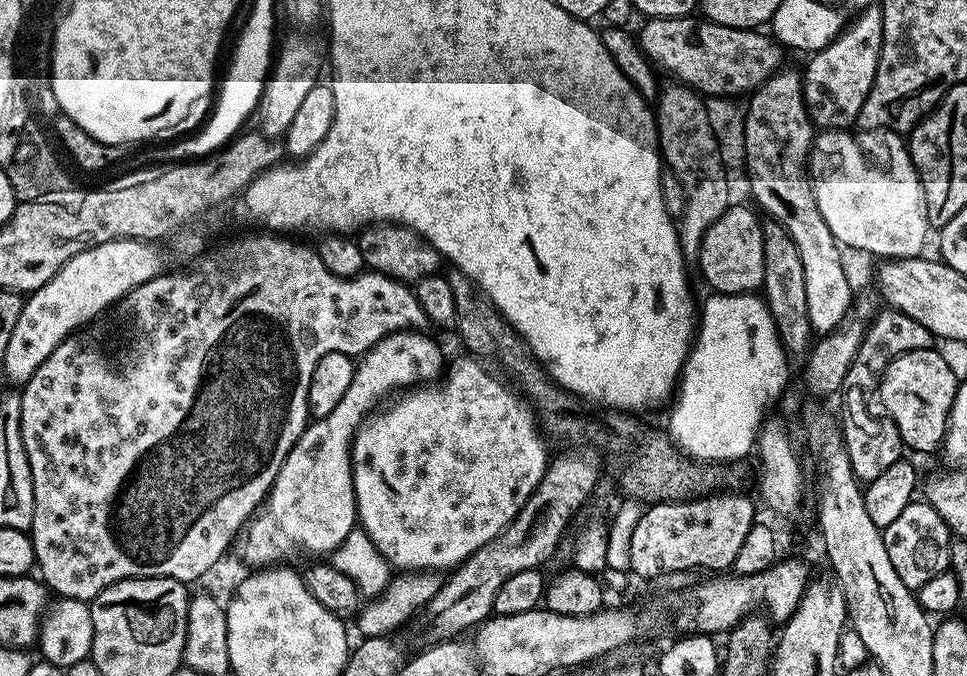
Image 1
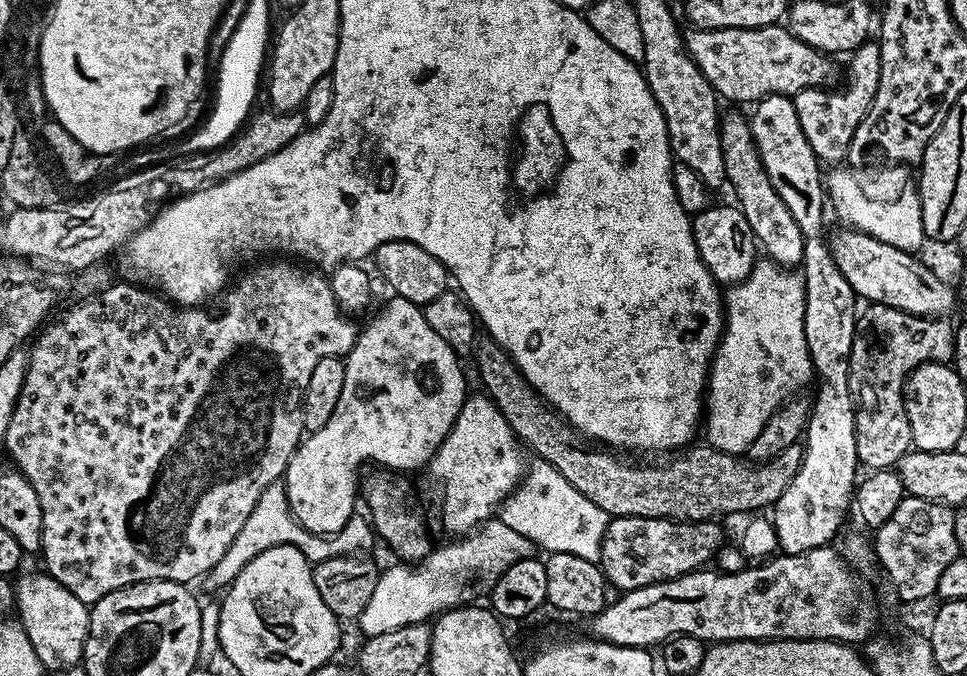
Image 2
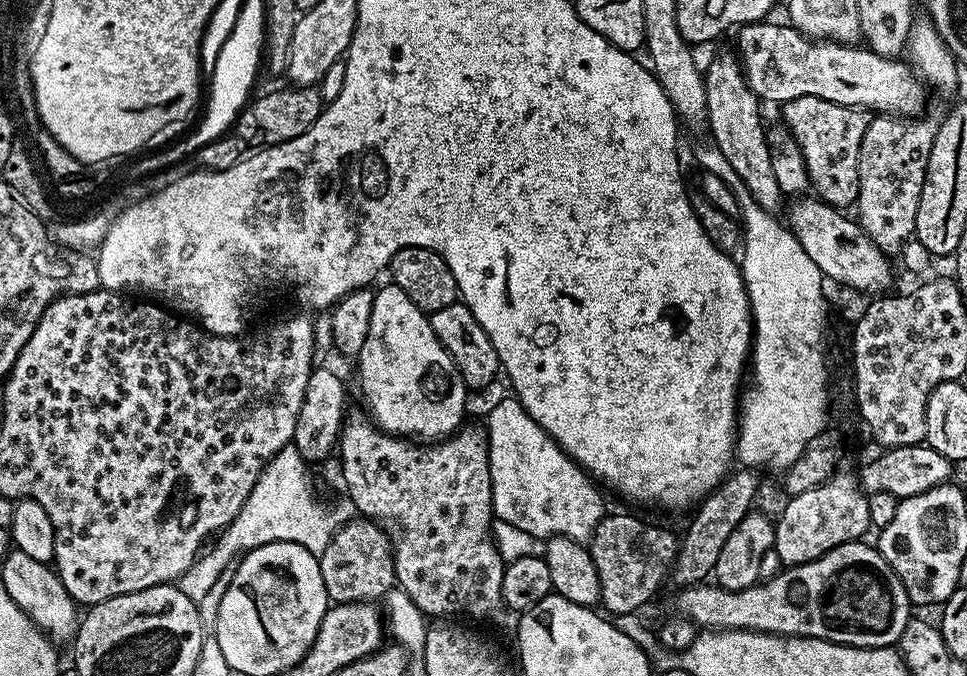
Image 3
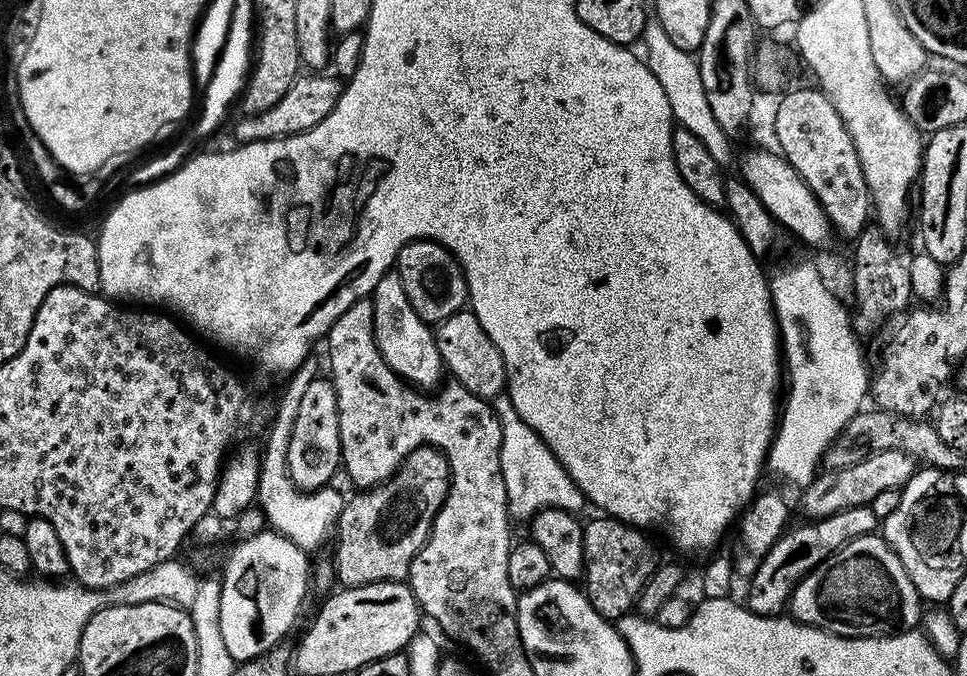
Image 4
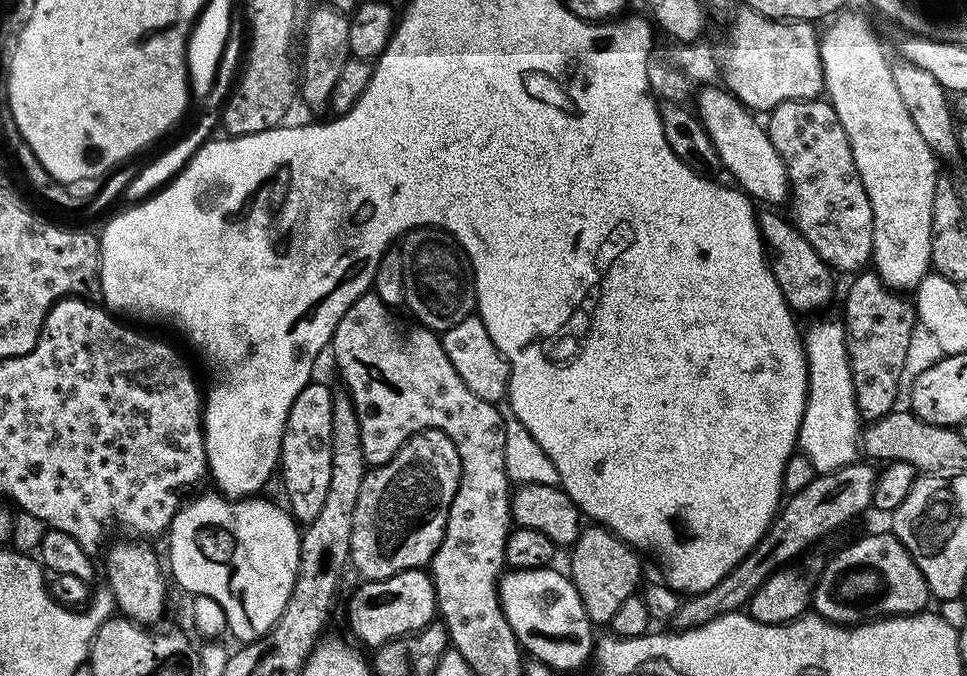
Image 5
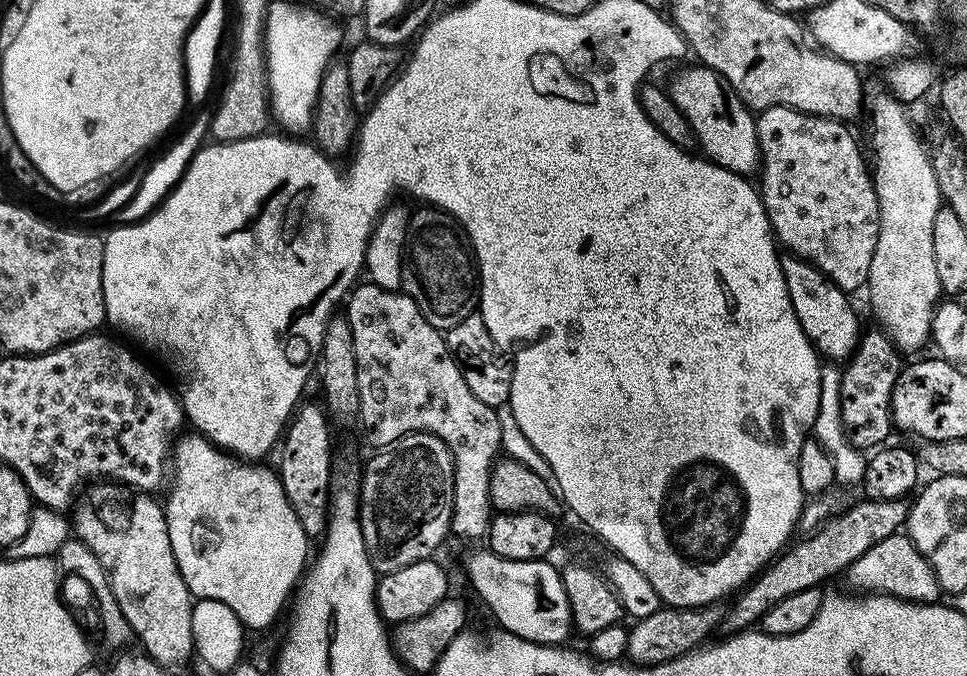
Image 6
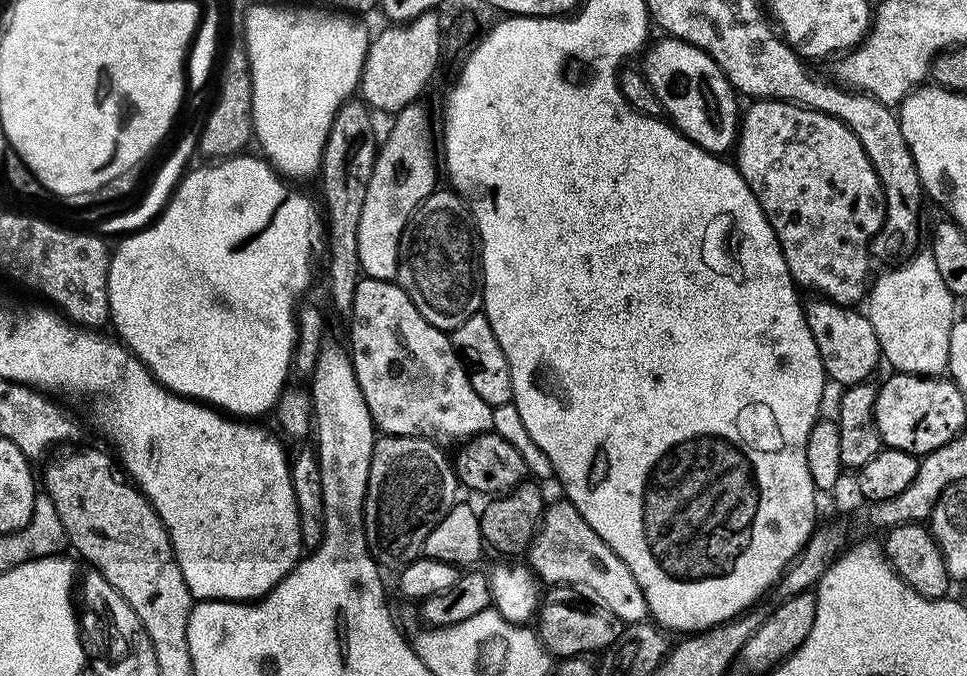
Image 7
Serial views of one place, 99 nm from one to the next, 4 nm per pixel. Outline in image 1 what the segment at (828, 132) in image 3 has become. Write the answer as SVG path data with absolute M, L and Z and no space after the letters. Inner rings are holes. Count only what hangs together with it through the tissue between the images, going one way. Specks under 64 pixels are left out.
M871 6L857 11L844 25L844 30L832 44L820 52L811 53L808 69L802 72L804 104L808 107L808 116L813 125L820 130L848 130L855 125L862 110L863 102L870 94L874 84L875 71L878 70L879 54L882 50L883 10L880 6Z

